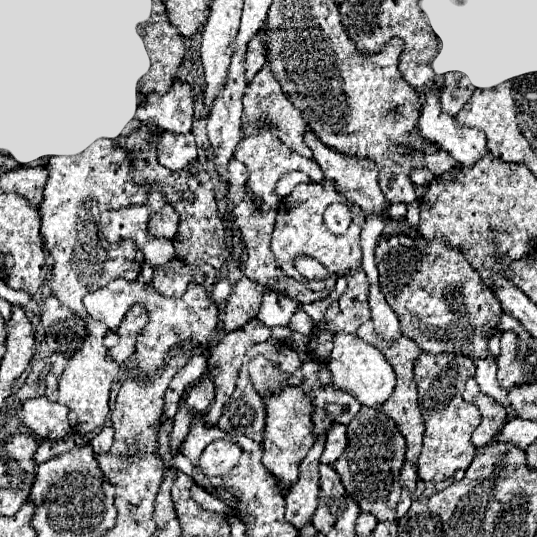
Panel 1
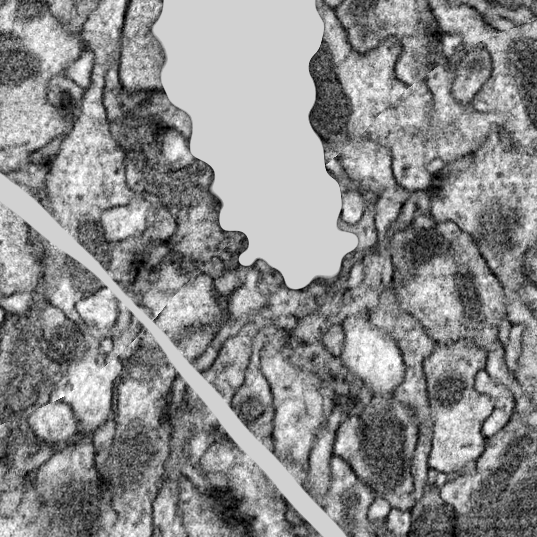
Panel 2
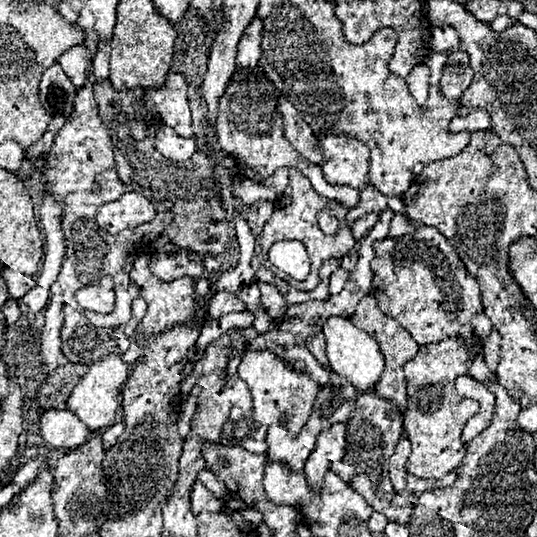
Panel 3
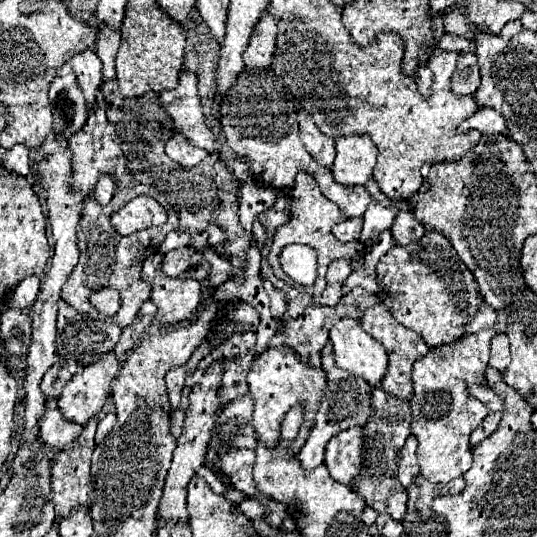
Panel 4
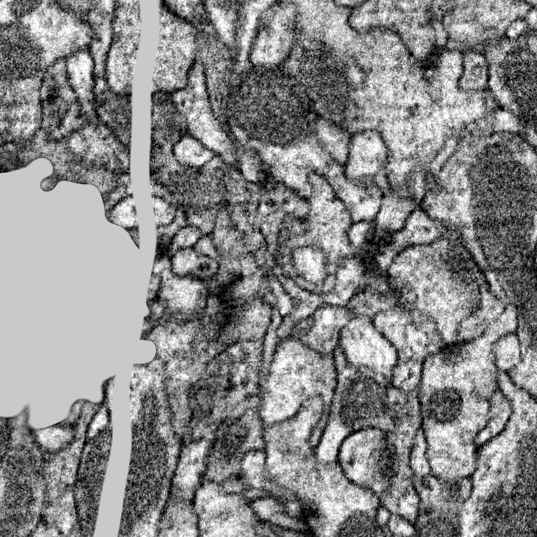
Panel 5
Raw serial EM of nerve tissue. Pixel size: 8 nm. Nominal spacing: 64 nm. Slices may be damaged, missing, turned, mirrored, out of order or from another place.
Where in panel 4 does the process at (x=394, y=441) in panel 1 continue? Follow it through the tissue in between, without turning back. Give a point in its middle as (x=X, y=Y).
(x=385, y=435)

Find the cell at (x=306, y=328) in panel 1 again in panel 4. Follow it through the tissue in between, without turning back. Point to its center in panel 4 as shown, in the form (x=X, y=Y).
(x=279, y=304)

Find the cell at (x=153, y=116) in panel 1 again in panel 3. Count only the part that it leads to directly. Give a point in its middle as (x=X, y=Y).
(x=170, y=102)

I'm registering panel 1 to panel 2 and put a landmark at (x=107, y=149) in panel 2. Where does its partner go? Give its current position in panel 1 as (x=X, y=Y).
(x=107, y=150)

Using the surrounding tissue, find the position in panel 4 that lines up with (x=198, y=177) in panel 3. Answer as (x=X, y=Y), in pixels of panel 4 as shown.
(x=206, y=181)

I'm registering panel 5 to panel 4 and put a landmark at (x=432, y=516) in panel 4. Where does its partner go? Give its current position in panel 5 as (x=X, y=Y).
(x=441, y=517)

